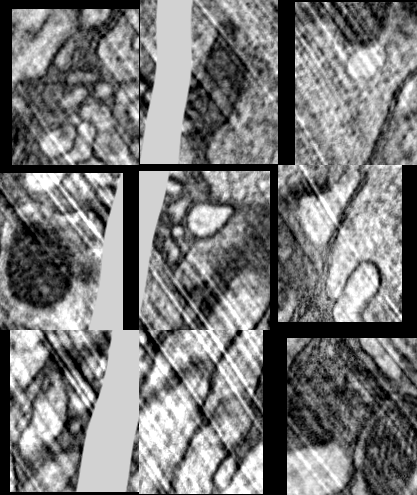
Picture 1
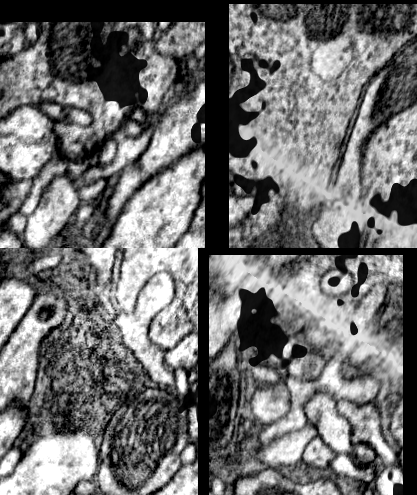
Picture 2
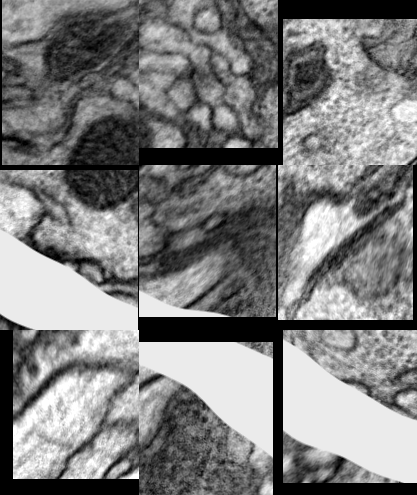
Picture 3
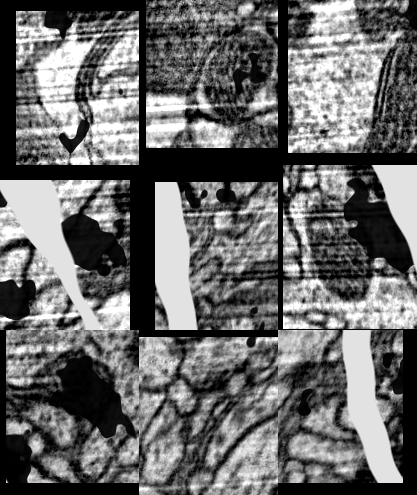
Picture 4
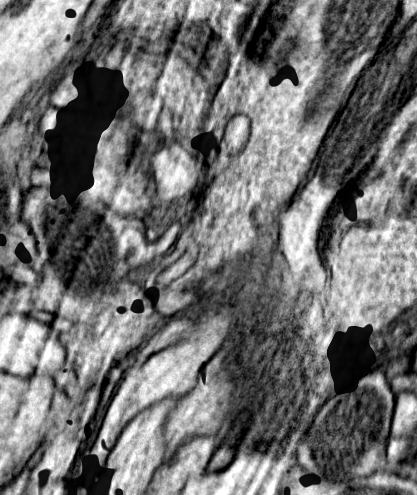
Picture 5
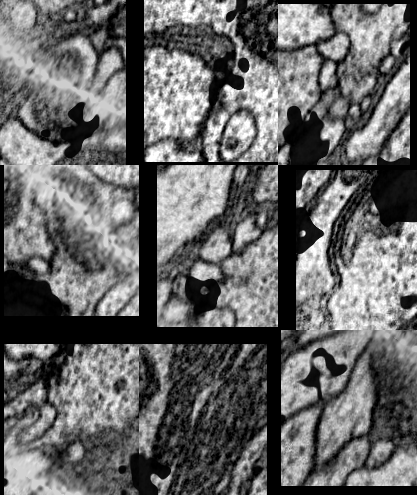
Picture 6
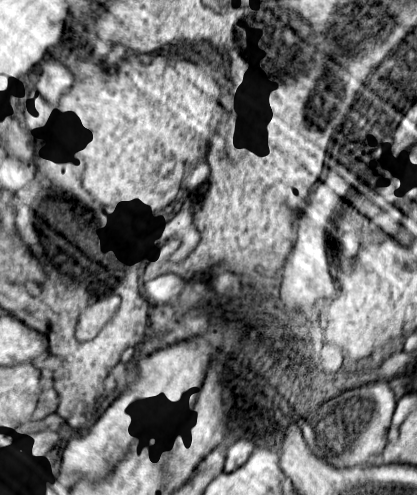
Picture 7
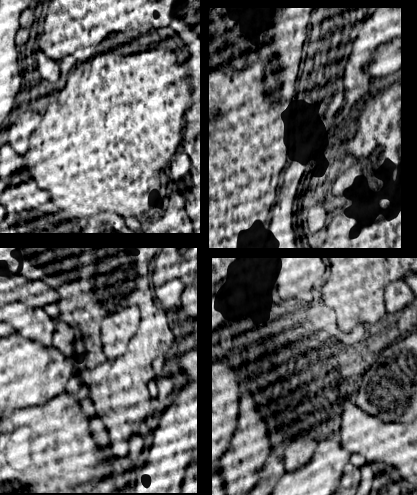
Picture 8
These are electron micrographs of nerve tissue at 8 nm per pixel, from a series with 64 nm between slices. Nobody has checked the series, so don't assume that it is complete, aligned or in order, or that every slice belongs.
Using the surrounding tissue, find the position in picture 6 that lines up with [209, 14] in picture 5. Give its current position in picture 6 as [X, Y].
[209, 16]

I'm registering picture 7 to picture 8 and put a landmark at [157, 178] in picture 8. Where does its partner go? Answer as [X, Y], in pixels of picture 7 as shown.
[178, 181]

